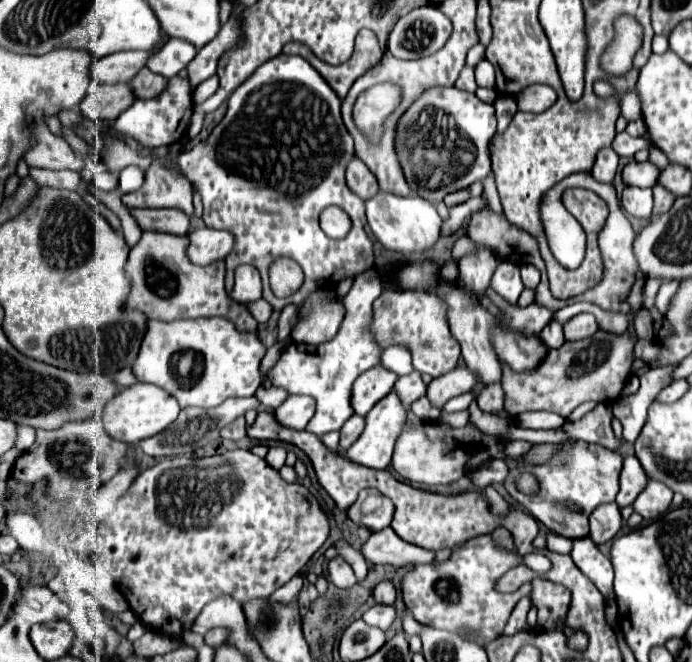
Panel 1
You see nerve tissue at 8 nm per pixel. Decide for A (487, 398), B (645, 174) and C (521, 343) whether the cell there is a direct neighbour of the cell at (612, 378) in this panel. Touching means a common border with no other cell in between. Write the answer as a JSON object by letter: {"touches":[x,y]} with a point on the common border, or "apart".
{"A":{"touches":[503,395]},"B":"apart","C":{"touches":[526,370]}}

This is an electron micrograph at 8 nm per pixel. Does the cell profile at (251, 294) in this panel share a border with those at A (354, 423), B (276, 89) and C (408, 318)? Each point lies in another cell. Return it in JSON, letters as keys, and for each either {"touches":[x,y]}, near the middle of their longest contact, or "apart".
{"A":"apart","B":{"touches":[257,270]},"C":"apart"}

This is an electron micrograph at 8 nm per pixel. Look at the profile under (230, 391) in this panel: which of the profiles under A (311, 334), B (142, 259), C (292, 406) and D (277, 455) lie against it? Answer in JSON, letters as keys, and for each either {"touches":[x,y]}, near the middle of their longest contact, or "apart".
{"A":"apart","B":{"touches":[203,317]},"C":"apart","D":"apart"}

